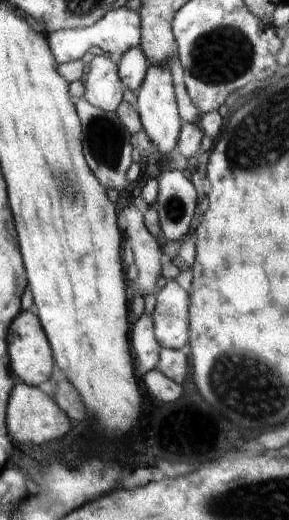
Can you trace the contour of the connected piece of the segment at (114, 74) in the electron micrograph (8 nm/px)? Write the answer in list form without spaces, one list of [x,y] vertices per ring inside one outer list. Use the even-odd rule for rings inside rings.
[[[107,55],[94,56],[86,75],[85,98],[93,106],[116,112],[122,103],[124,86],[120,83],[119,65]]]

